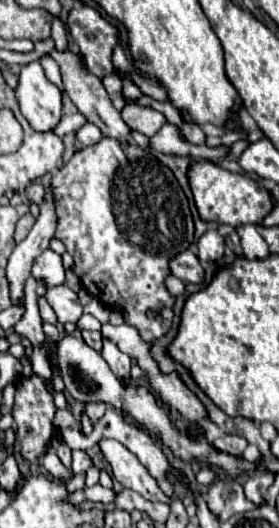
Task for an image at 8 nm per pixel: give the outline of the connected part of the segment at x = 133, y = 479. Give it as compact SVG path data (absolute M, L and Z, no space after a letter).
M103 439L99 443L99 447L101 447L105 459L111 463L115 479L123 487L137 491L141 497L145 497L149 501L169 503L169 497L165 497L165 493L157 485L157 481L149 475L149 471L141 465L141 461L127 447L123 447L119 441L113 441L113 439Z

